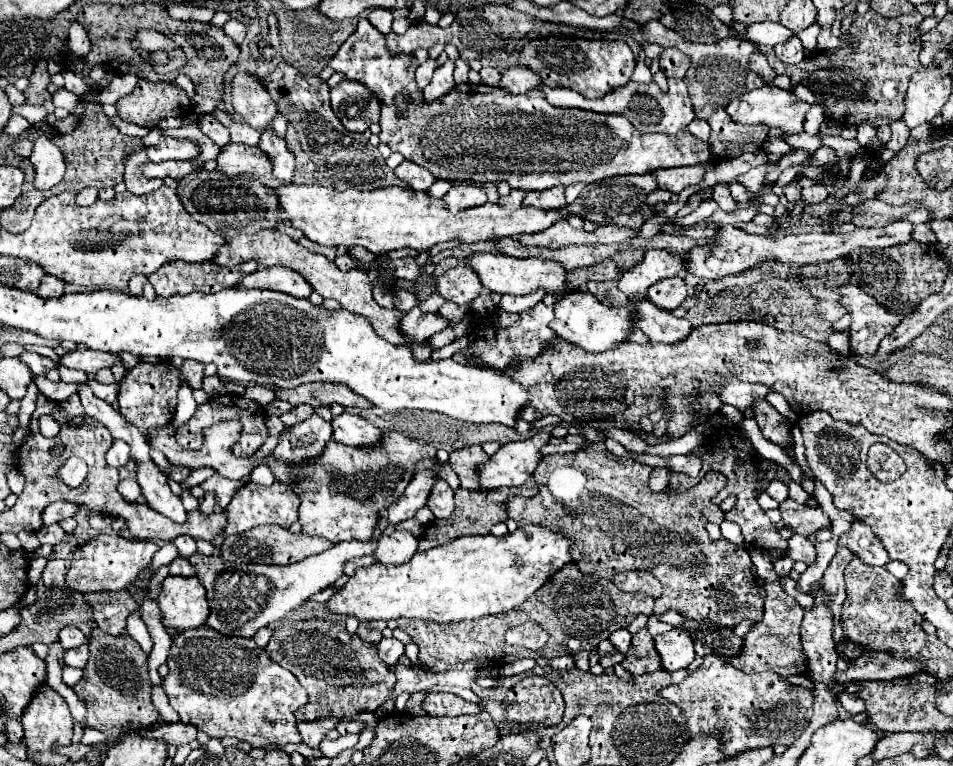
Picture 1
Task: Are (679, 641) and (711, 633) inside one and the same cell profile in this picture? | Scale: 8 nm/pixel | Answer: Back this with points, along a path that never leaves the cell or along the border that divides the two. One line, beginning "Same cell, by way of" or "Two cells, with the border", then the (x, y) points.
Two cells, with the border (679, 628), (680, 631), (688, 632), (688, 635), (691, 635), (696, 656)

